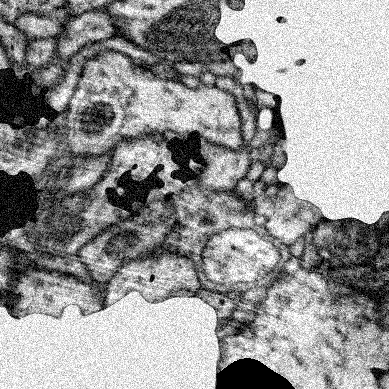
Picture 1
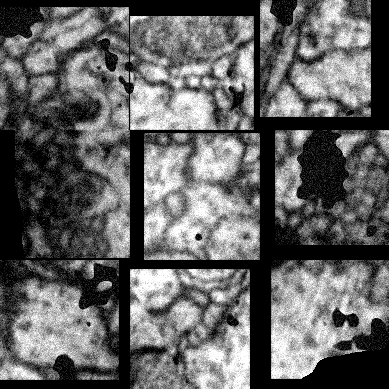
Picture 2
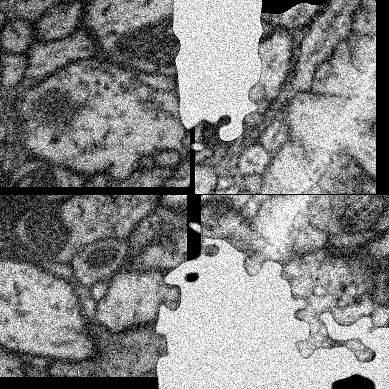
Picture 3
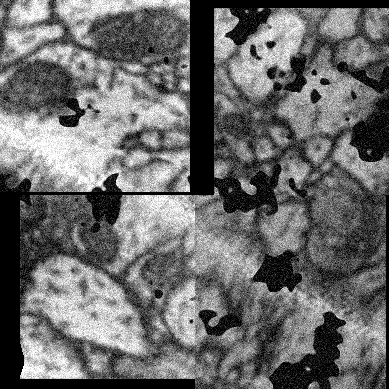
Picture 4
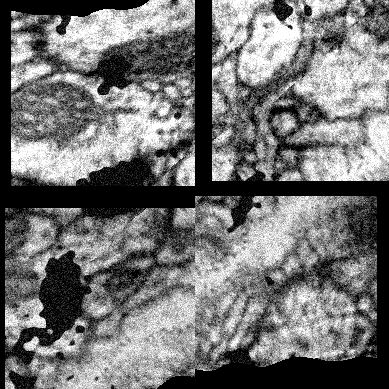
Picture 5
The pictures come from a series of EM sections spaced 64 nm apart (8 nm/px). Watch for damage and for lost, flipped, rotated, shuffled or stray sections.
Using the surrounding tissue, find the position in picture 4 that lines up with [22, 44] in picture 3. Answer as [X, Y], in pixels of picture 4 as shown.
[4, 25]

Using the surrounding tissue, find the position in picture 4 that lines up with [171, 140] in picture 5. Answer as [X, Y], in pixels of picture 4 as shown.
[166, 124]

